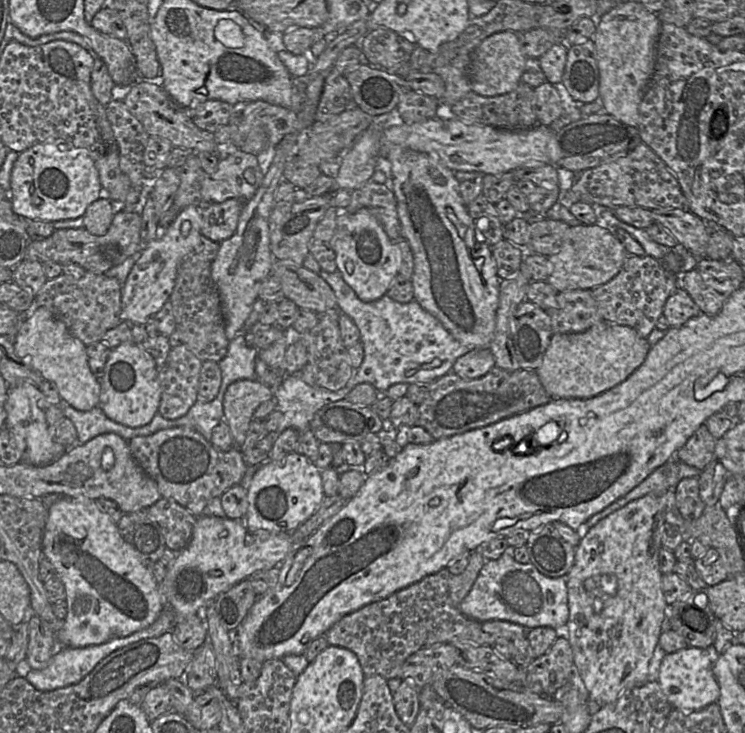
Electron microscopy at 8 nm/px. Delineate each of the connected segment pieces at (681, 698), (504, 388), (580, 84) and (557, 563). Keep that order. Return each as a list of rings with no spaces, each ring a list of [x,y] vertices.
[[[687,647],[675,653],[665,654],[660,665],[658,682],[674,709],[691,713],[718,701],[720,686],[712,667],[712,654],[706,649]]]
[[[495,366],[483,377],[472,380],[464,380],[451,371],[428,385],[426,398],[417,406],[419,418],[416,426],[424,428],[434,440],[439,440],[489,426],[505,418],[547,404],[551,400],[552,398],[544,389],[536,371],[519,369],[507,372]]]
[[[592,39],[567,48],[561,83],[577,104],[591,103],[599,97],[599,71]]]
[[[553,523],[529,532],[526,546],[531,564],[547,577],[565,576],[574,564],[576,548],[561,537]]]

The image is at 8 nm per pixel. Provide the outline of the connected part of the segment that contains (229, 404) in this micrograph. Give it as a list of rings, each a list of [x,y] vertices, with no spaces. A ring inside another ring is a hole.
[[[238,380],[228,386],[223,399],[223,410],[233,447],[240,448],[244,443],[255,410],[273,398],[273,390],[262,382]]]

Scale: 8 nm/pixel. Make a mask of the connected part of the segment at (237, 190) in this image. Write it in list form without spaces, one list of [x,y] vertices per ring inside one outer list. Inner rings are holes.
[[[229,144],[219,158],[216,171],[211,174],[205,172],[201,185],[202,198],[207,203],[221,203],[229,198],[246,203],[254,196],[264,177],[256,155],[242,152]],[[248,168],[255,171],[253,184],[244,177]]]

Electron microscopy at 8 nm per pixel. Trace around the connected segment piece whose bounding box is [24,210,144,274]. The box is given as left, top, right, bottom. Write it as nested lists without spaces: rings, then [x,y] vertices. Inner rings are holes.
[[[119,210],[115,213],[106,234],[96,236],[84,228],[55,230],[49,237],[30,240],[25,251],[25,258],[30,261],[56,262],[61,265],[76,263],[86,271],[104,274],[109,269],[120,265],[137,250],[142,251],[141,242],[142,217],[136,211]]]

